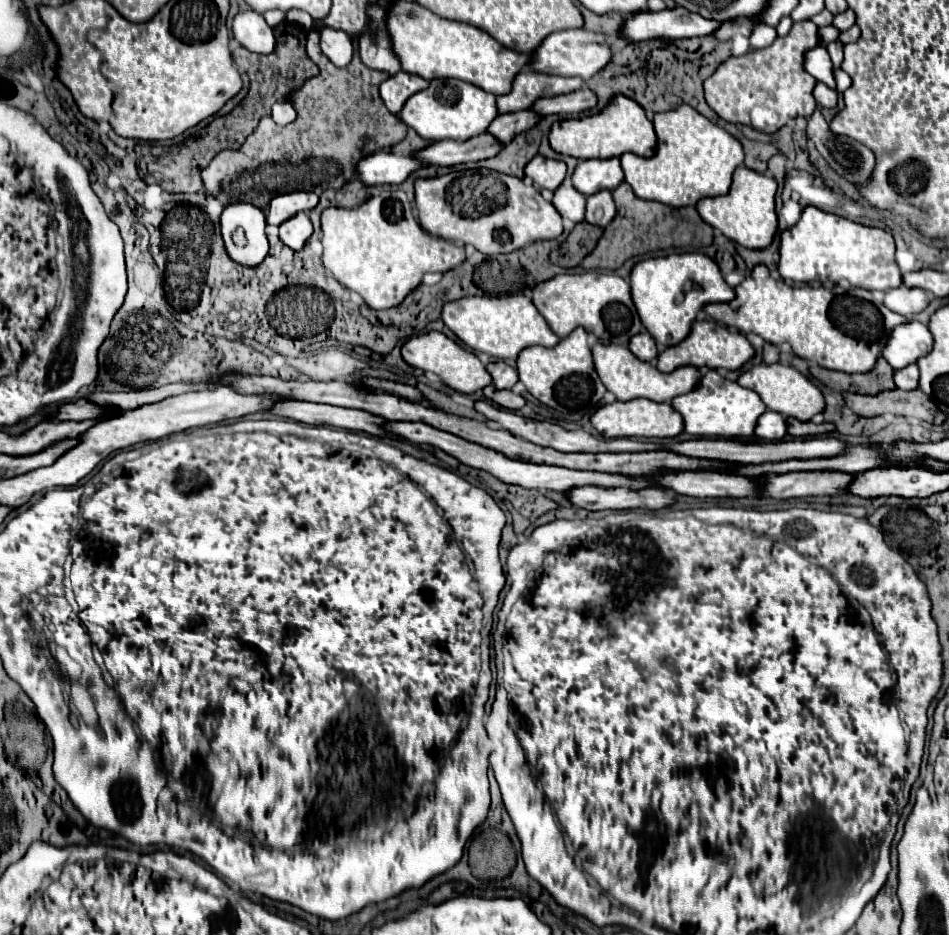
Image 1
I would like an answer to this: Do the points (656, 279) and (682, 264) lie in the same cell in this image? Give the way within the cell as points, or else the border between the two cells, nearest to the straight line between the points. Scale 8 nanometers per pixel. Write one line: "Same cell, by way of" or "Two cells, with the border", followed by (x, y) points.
Same cell, by way of (669, 268)

